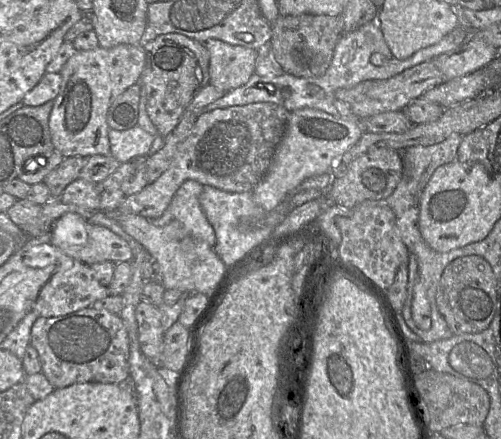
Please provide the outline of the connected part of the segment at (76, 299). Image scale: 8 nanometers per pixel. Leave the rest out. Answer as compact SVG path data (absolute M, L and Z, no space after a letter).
M56 248L56 272L40 290L32 311L40 317L51 318L72 314L78 310L92 307L100 299L110 296L109 288L101 285L95 278L90 265L73 259Z

